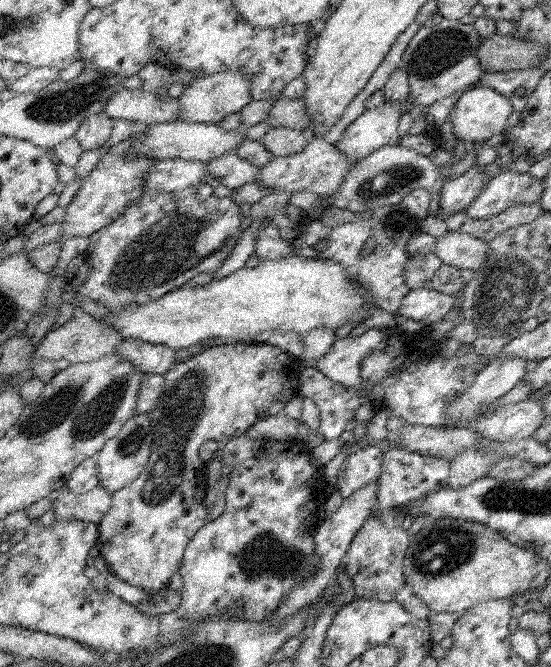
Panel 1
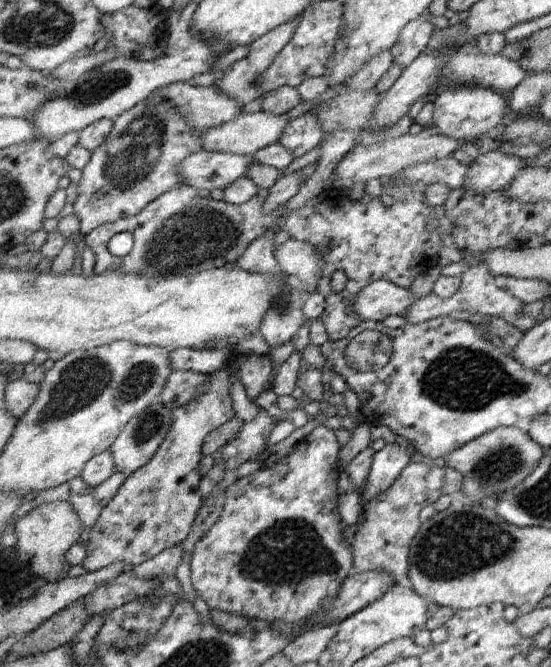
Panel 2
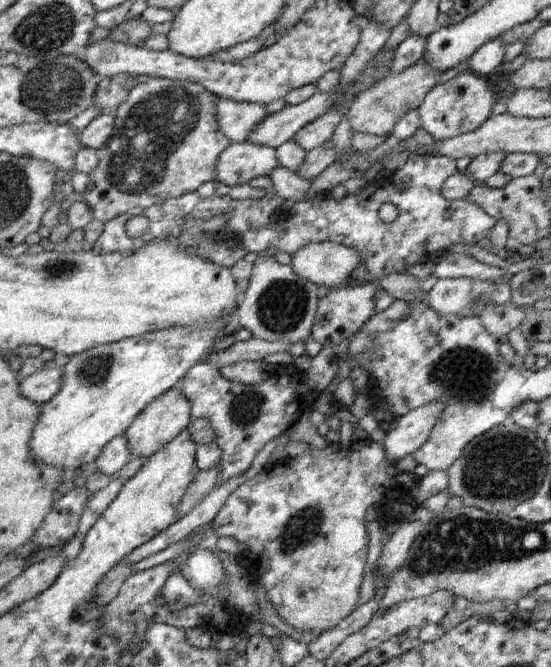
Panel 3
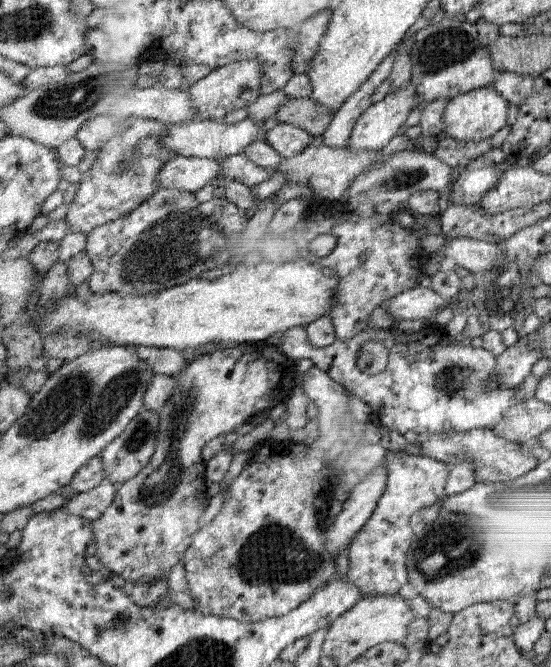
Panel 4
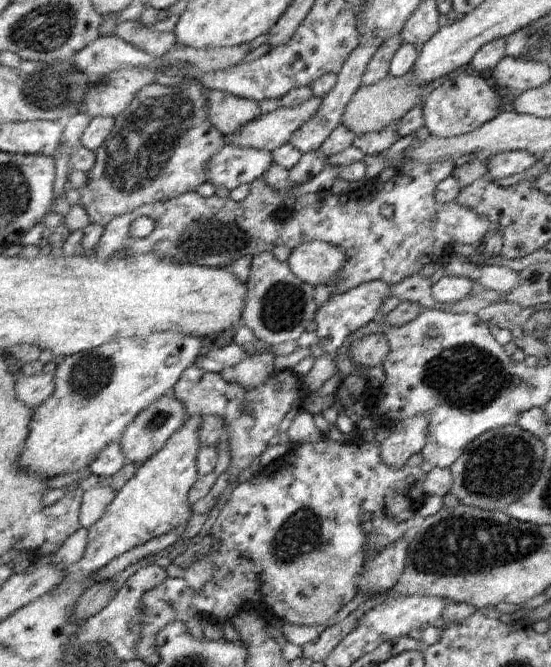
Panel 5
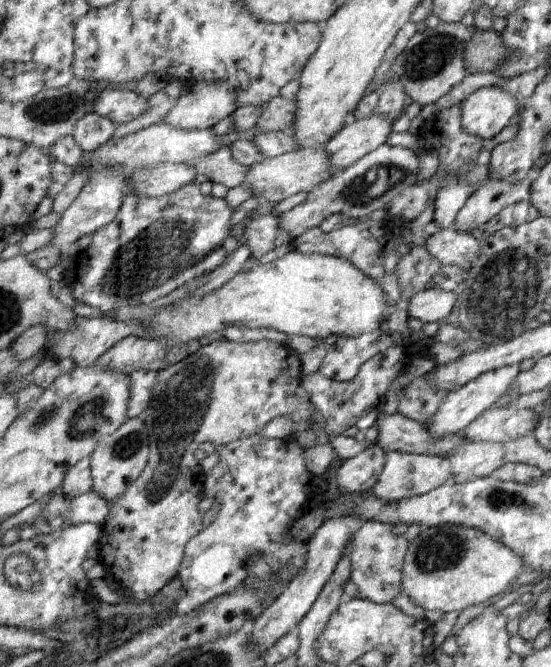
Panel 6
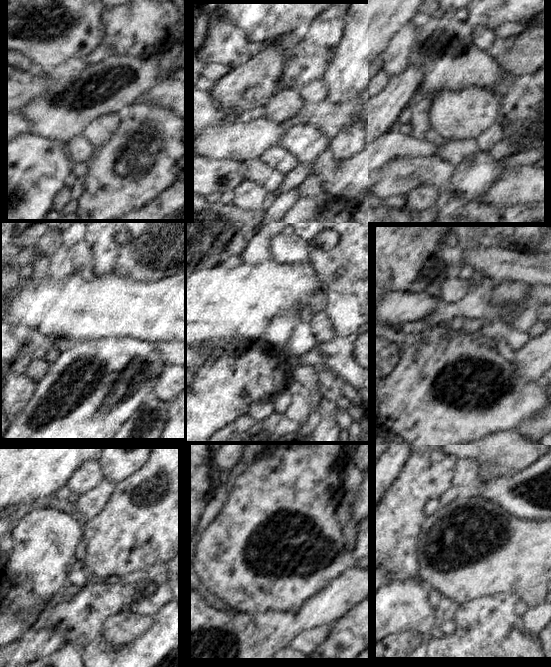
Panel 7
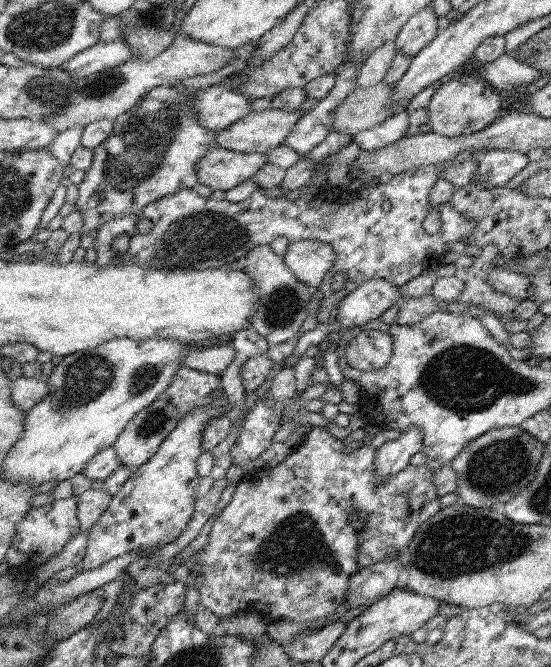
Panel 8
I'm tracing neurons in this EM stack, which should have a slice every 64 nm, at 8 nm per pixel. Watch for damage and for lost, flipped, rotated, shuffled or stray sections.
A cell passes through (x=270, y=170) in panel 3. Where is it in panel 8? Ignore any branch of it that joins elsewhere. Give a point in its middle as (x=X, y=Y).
(x=223, y=170)

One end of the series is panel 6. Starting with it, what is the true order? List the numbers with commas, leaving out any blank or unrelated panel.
6, 1, 4, 7, 2, 8, 5, 3

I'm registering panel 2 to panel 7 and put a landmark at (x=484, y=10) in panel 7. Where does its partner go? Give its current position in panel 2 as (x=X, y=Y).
(x=491, y=11)

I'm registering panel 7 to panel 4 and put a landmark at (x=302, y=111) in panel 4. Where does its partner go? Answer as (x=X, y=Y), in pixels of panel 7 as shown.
(x=312, y=114)

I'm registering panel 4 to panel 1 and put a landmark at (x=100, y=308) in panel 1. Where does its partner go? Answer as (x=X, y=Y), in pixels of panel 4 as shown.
(x=100, y=308)

